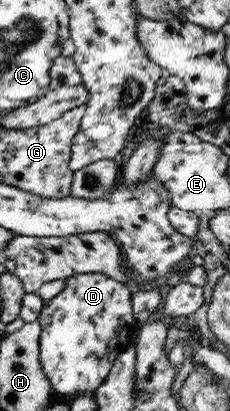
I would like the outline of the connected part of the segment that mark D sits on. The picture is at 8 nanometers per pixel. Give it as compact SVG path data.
M83 273L65 279L65 289L53 299L45 300L38 321L42 324L41 355L43 370L57 395L95 391L111 371L113 361L121 351L136 343L140 325L133 319L131 293L125 283L109 279L103 273Z

